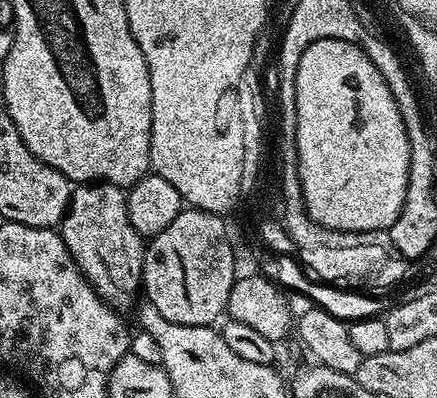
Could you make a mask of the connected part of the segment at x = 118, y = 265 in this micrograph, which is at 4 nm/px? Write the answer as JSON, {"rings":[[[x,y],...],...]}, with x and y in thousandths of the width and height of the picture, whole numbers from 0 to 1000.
{"rings":[[[243,457],[183,460],[165,480],[140,590],[167,658],[217,736],[275,786],[291,789],[300,771],[302,781],[323,744],[332,603],[295,558],[291,482]]]}

